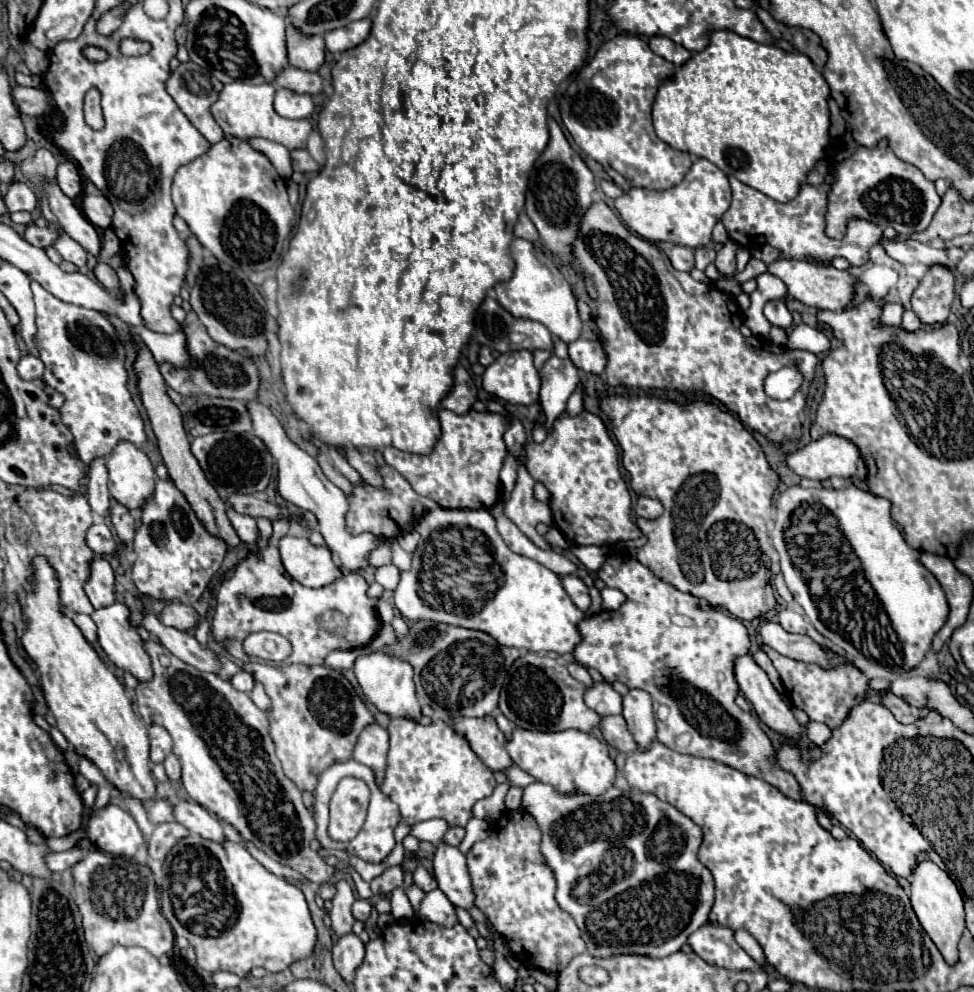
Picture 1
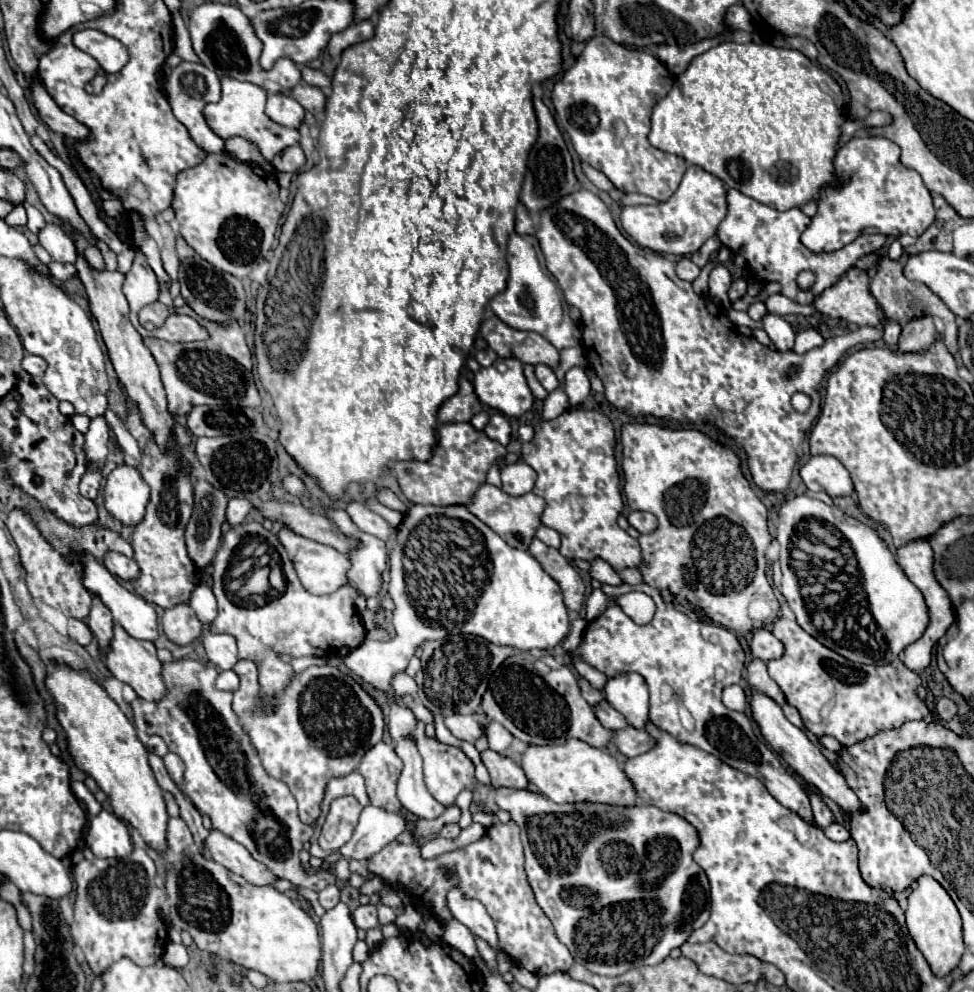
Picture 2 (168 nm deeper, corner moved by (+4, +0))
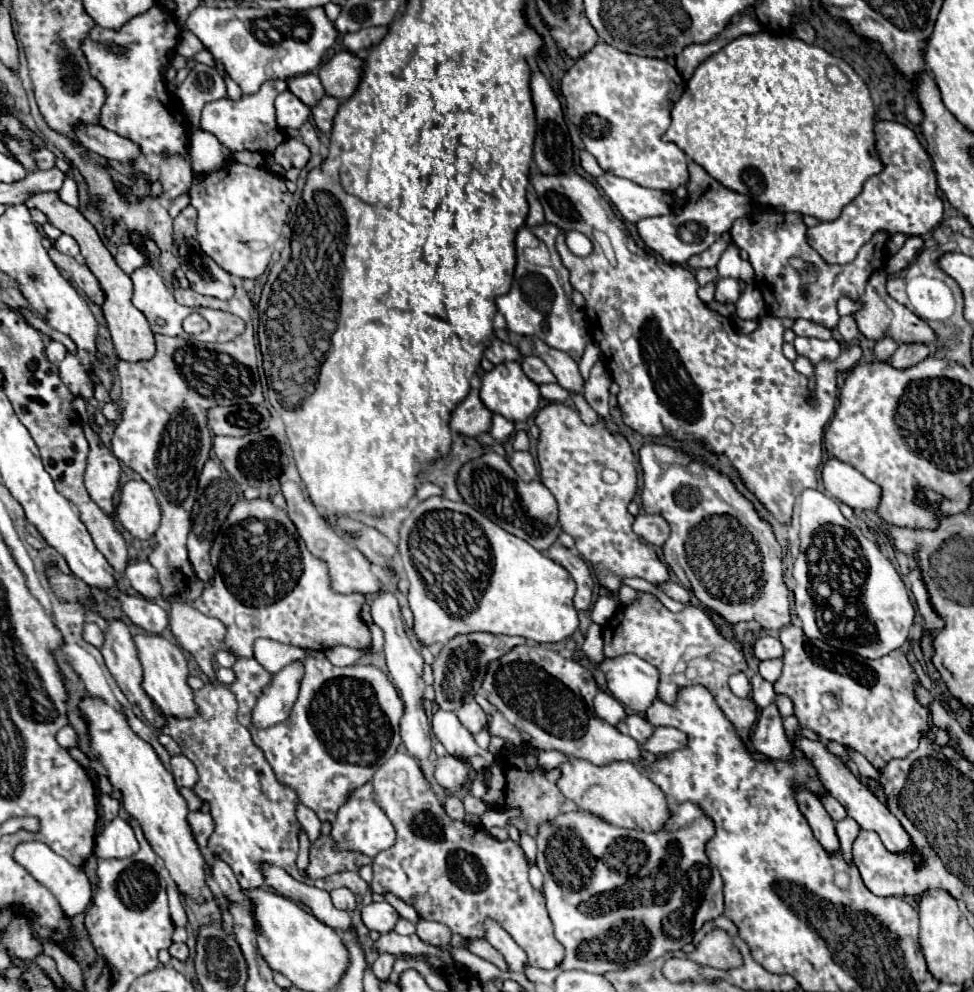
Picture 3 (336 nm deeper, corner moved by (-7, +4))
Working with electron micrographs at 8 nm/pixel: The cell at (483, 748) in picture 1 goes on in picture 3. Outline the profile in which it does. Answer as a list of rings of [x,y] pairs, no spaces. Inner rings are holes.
[[[464,703],[464,705],[456,711],[456,715],[458,715],[460,723],[462,723],[472,735],[476,735],[476,733],[480,733],[482,729],[488,727],[488,717],[486,717],[486,713],[480,709],[478,703]]]

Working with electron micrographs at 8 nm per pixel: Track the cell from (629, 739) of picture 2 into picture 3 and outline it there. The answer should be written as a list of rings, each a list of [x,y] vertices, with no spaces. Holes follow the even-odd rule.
[[[656,727],[654,733],[642,745],[644,751],[654,755],[666,755],[686,745],[686,735],[674,727]]]

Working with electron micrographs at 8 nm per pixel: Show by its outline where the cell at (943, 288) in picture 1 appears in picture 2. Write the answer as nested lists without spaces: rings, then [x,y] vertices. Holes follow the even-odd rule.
[[[921,317],[909,321],[907,327],[901,331],[897,349],[899,353],[925,353],[929,345],[937,339],[937,331],[931,317]]]

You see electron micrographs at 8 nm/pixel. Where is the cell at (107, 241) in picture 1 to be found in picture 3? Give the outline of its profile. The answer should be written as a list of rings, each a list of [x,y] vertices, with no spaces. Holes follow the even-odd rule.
[[[120,245],[118,247],[118,253],[114,255],[114,259],[116,259],[116,263],[118,263],[118,267],[124,271],[124,273],[132,273],[134,269],[138,269],[138,267],[142,267],[144,263],[146,263],[146,259],[144,259],[144,255],[134,247],[134,245]]]

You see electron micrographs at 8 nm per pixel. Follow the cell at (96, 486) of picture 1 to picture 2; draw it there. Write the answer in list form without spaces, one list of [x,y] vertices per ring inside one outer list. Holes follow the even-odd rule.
[[[95,417],[91,419],[89,431],[85,435],[85,453],[87,453],[87,461],[91,463],[91,467],[101,467],[105,465],[105,457],[109,453],[109,425],[105,421],[105,417]]]

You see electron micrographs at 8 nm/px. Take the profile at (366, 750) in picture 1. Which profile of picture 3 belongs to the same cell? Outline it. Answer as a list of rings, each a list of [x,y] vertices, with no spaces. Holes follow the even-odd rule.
[[[396,751],[396,755],[392,755],[384,765],[378,767],[372,785],[376,805],[380,805],[380,809],[396,827],[396,843],[374,857],[374,879],[370,883],[370,889],[374,893],[390,891],[398,895],[406,903],[414,905],[422,919],[438,921],[464,939],[484,937],[484,919],[492,917],[528,953],[530,965],[540,969],[556,969],[562,963],[564,947],[560,947],[560,941],[554,937],[554,927],[548,917],[542,893],[534,889],[528,879],[528,861],[520,843],[512,839],[498,841],[490,837],[482,827],[450,819],[440,801],[434,797],[418,761],[404,751]]]

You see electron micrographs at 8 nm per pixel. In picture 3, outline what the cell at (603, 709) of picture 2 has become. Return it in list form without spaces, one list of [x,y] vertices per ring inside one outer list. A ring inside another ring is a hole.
[[[628,715],[626,719],[622,719],[620,723],[618,723],[618,729],[622,731],[622,733],[626,733],[626,735],[630,735],[632,739],[636,739],[640,745],[652,735],[652,731],[654,731],[654,727],[648,723],[648,721],[644,721],[644,717],[640,717],[640,715]]]

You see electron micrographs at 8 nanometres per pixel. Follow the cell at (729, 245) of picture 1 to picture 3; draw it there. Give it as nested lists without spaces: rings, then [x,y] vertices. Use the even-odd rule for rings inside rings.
[[[720,279],[716,285],[716,301],[722,303],[736,303],[740,297],[740,285],[736,279]]]

